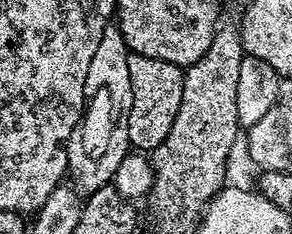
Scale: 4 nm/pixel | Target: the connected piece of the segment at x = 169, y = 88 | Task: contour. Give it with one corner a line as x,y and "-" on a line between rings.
130,55
128,75
132,77
132,114
128,114
128,138
131,149
139,148
150,154
168,138
168,130
172,130
172,122
176,122
176,110
180,110
182,73
183,69
172,62

